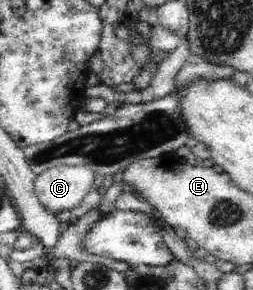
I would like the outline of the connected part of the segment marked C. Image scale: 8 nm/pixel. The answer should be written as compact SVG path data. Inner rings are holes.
M57 165L49 167L44 173L37 175L33 183L33 192L44 211L54 217L62 210L72 211L83 204L83 198L92 190L94 172L84 165Z

